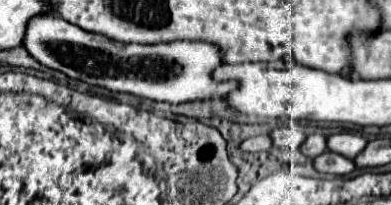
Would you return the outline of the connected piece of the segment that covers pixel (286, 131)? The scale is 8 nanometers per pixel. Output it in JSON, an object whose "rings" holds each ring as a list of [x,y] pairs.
{"rings":[[[290,120],[288,124],[284,124],[284,126],[276,128],[276,130],[272,130],[270,138],[272,138],[272,144],[274,144],[276,148],[296,150],[296,148],[302,146],[306,134],[302,132],[302,126],[298,126],[294,120]]]}

